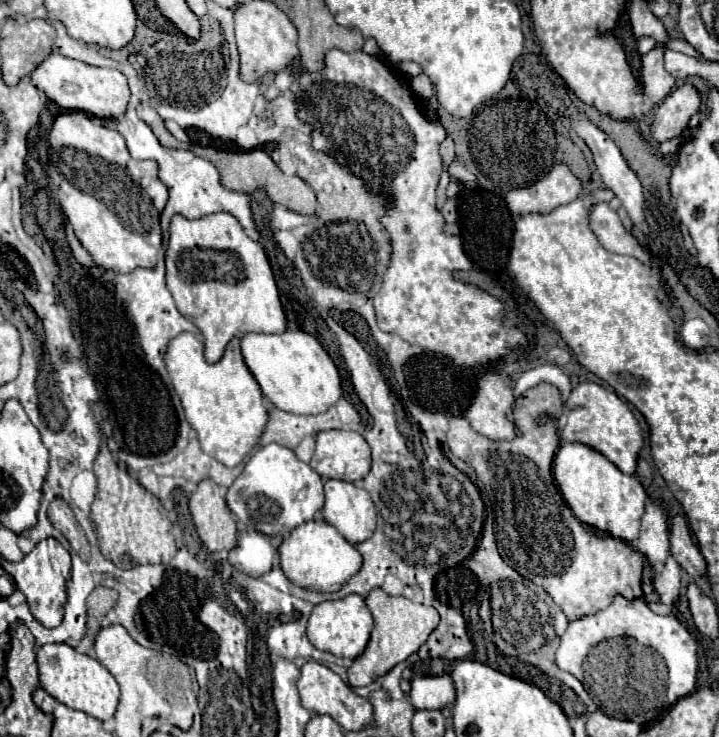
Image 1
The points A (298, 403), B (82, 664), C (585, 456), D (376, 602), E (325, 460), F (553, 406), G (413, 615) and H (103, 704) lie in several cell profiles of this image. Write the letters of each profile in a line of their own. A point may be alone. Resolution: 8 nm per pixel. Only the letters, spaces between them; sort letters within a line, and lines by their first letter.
A
B H
C
D G
E
F

